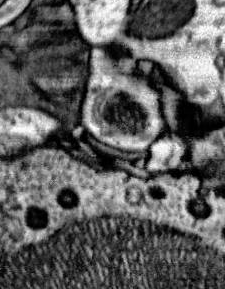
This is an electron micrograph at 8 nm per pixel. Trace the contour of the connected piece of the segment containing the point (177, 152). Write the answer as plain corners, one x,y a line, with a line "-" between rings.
167,130
149,148
147,172
151,172
151,174
177,172
179,166
181,166
181,162
187,156
189,156
189,144
187,144
187,140
181,134

